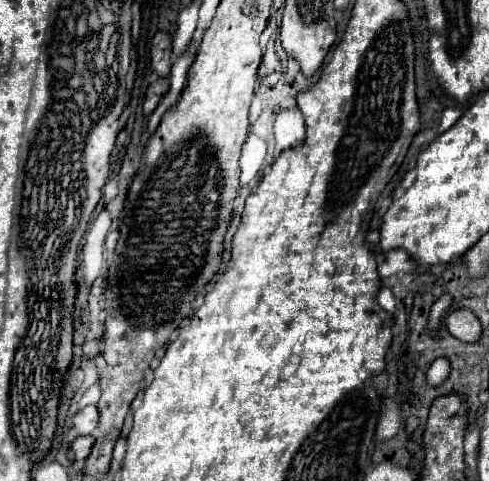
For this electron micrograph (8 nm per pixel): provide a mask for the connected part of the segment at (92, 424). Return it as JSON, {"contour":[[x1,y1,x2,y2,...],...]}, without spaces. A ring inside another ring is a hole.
{"contour":[[88,405,88,407,84,407,82,411,76,413,74,427,80,431,80,435,92,435,98,429,98,421,100,421,98,407,96,405]]}

